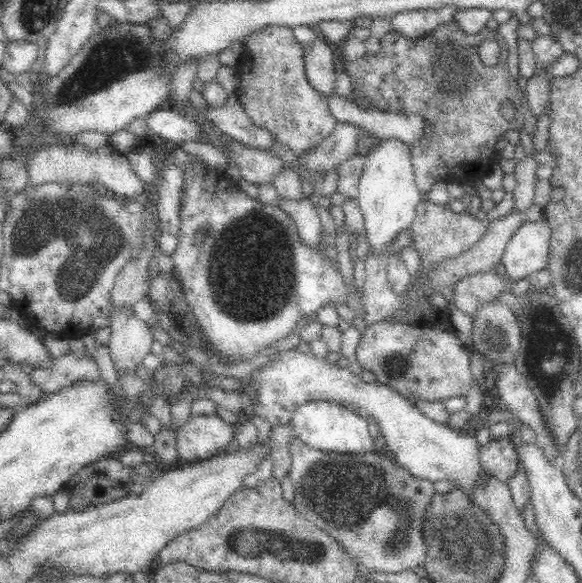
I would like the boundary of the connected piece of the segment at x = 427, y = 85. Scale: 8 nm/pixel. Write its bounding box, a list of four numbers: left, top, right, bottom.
[342,22,537,194]

